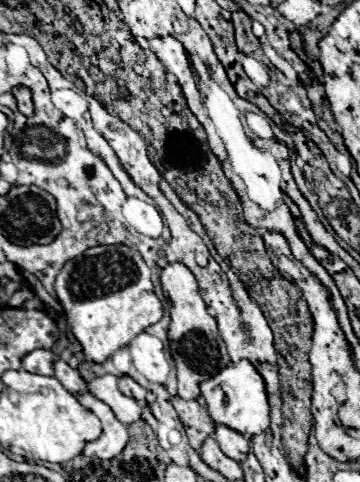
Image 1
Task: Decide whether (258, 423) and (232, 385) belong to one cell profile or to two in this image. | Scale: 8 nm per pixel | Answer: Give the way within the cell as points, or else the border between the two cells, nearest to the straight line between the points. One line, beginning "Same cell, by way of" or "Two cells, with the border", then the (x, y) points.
Same cell, by way of (244, 403)

